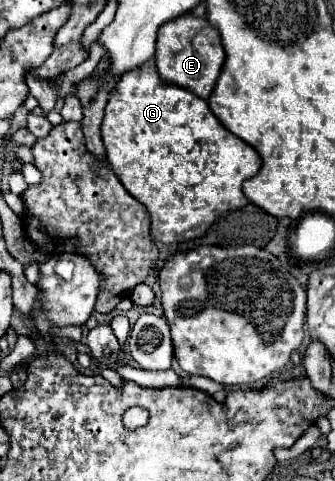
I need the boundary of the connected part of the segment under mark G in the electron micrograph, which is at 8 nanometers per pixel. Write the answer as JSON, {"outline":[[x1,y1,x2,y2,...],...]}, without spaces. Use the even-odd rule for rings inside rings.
{"outline":[[154,58,142,68,126,72,110,92,102,120,102,140,114,174,122,186,140,204,146,206,152,218,152,238,162,244,200,238,208,232,220,214,244,208,248,204,248,198,242,192,242,184,248,178,256,176,262,164,260,154,256,154,250,144,238,136,232,136,232,132,228,132,216,120,206,100,180,86,166,84,156,72]]}

